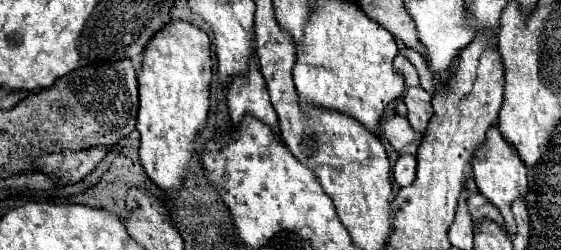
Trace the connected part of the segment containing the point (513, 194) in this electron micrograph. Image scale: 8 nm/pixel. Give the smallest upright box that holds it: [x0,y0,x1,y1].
[473,126,527,234]

